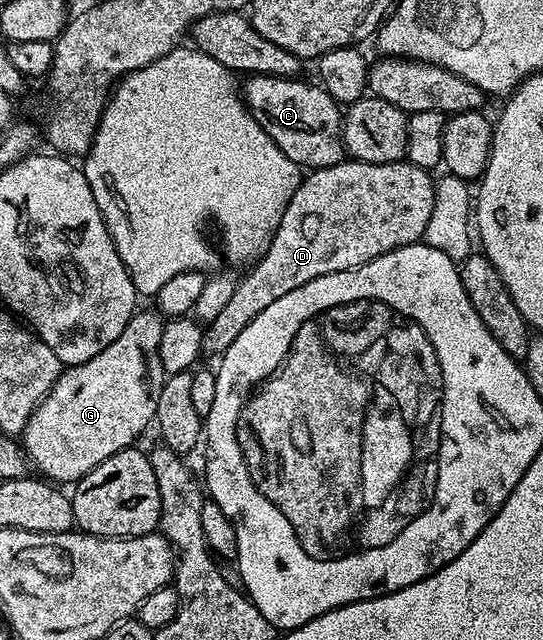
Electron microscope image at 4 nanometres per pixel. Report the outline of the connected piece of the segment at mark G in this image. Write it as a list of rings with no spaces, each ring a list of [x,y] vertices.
[[[157,311],[135,312],[134,318],[128,323],[128,327],[124,327],[116,343],[108,343],[108,347],[104,347],[100,355],[92,355],[88,363],[63,368],[52,391],[48,391],[46,398],[35,407],[20,434],[20,444],[25,450],[29,464],[35,465],[43,478],[54,483],[77,483],[81,477],[88,475],[88,471],[104,463],[104,459],[116,455],[121,449],[131,448],[137,442],[134,440],[149,425],[151,428],[156,418],[156,407],[160,403],[162,384],[168,376],[158,354],[163,324],[164,318]]]

